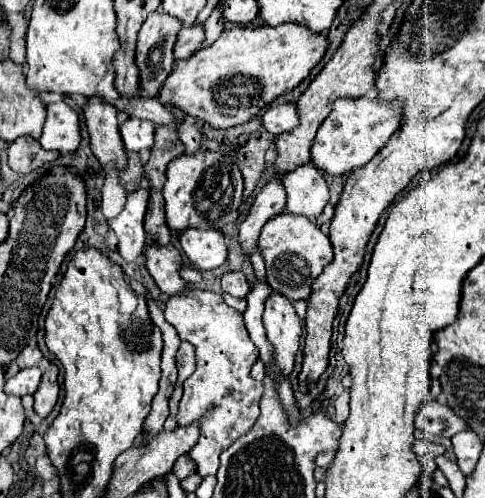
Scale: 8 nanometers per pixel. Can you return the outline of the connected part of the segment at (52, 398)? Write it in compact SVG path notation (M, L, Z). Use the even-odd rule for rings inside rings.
M50 366L50 370L44 372L44 376L42 376L42 386L34 394L34 412L40 418L46 418L58 402L60 386L58 386L56 378L58 378L58 368Z

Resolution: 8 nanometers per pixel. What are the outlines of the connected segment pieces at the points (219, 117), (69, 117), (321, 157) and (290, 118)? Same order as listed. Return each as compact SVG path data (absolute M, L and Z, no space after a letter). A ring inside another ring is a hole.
M278 24L276 28L260 26L224 30L212 46L194 52L186 60L176 60L174 70L168 74L156 98L162 104L170 104L182 110L186 116L192 116L214 128L232 128L256 118L260 110L266 108L272 100L276 100L280 94L294 90L320 62L320 58L326 52L326 46L328 38L324 38L322 34L314 34L298 24Z
M48 104L48 118L40 136L40 144L46 150L58 150L62 154L74 152L80 144L80 118L66 104Z
M340 98L332 104L330 116L318 128L312 146L312 164L328 174L342 176L354 168L366 164L386 140L400 128L402 102L380 100L380 98Z
M282 104L282 106L268 108L262 116L262 122L268 132L280 136L284 132L294 130L300 124L298 108L296 108L296 104Z

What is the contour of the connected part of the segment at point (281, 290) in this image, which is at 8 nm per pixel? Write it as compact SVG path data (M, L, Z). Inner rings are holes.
M282 212L270 218L262 232L258 246L266 260L266 280L274 292L288 296L288 300L306 300L310 296L312 280L334 260L334 248L328 234L324 234L308 216Z

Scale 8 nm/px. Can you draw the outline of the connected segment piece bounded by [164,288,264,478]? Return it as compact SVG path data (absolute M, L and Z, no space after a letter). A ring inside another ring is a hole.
M192 288L186 294L172 296L166 302L164 316L176 328L178 336L182 340L194 344L194 348L196 348L196 372L184 382L184 396L180 400L180 412L178 412L176 420L178 420L180 426L198 424L198 428L200 428L200 438L192 446L188 456L196 462L196 472L204 478L204 476L210 476L210 474L218 472L220 454L232 442L236 442L240 436L244 436L254 426L256 418L260 416L258 402L262 398L264 386L262 386L262 382L256 382L250 376L250 368L258 360L258 348L252 344L252 340L250 340L250 336L246 332L242 312L230 308L222 300L220 294L214 294L214 292L208 292L208 290L200 290L200 288Z

